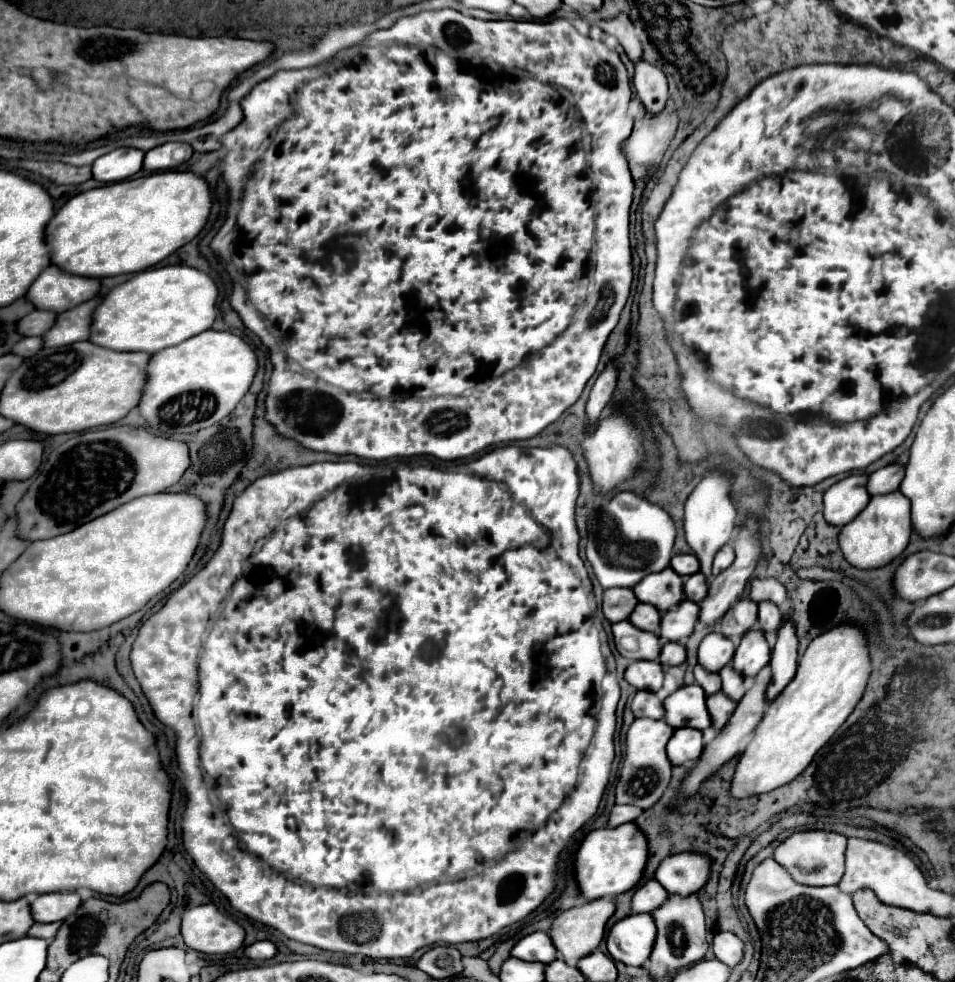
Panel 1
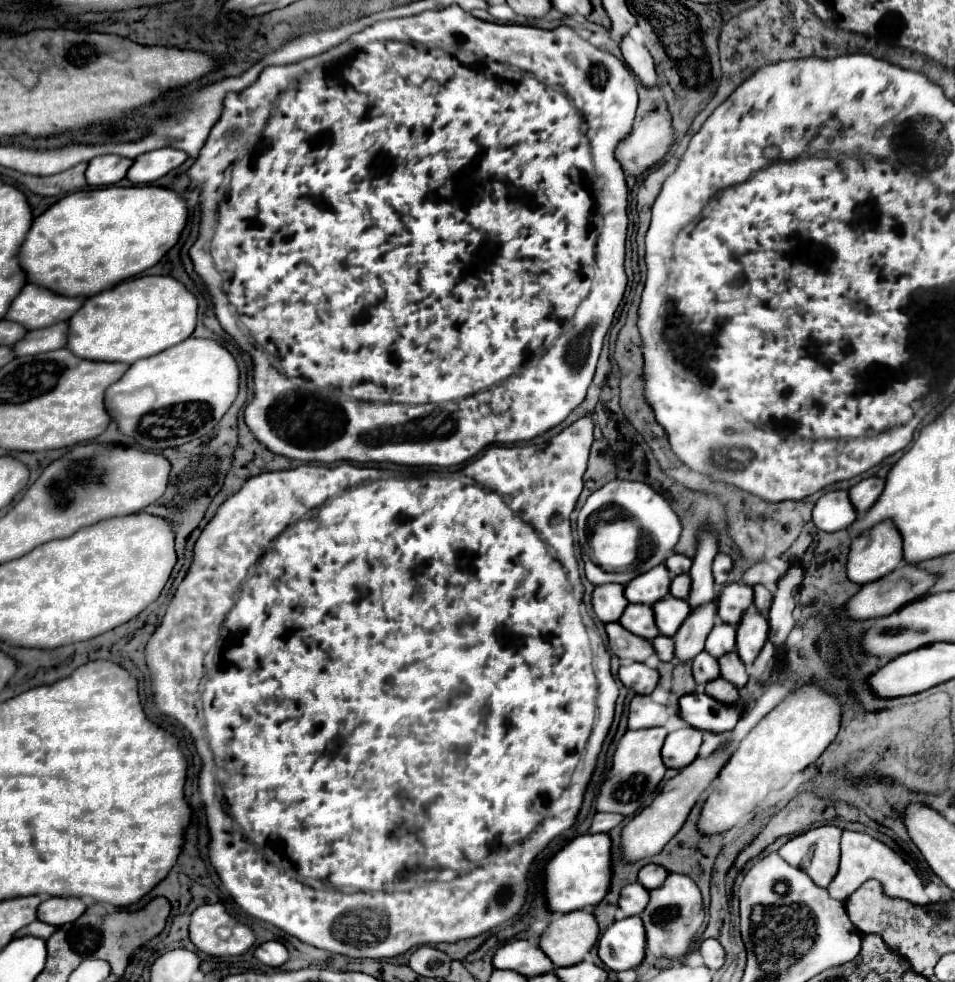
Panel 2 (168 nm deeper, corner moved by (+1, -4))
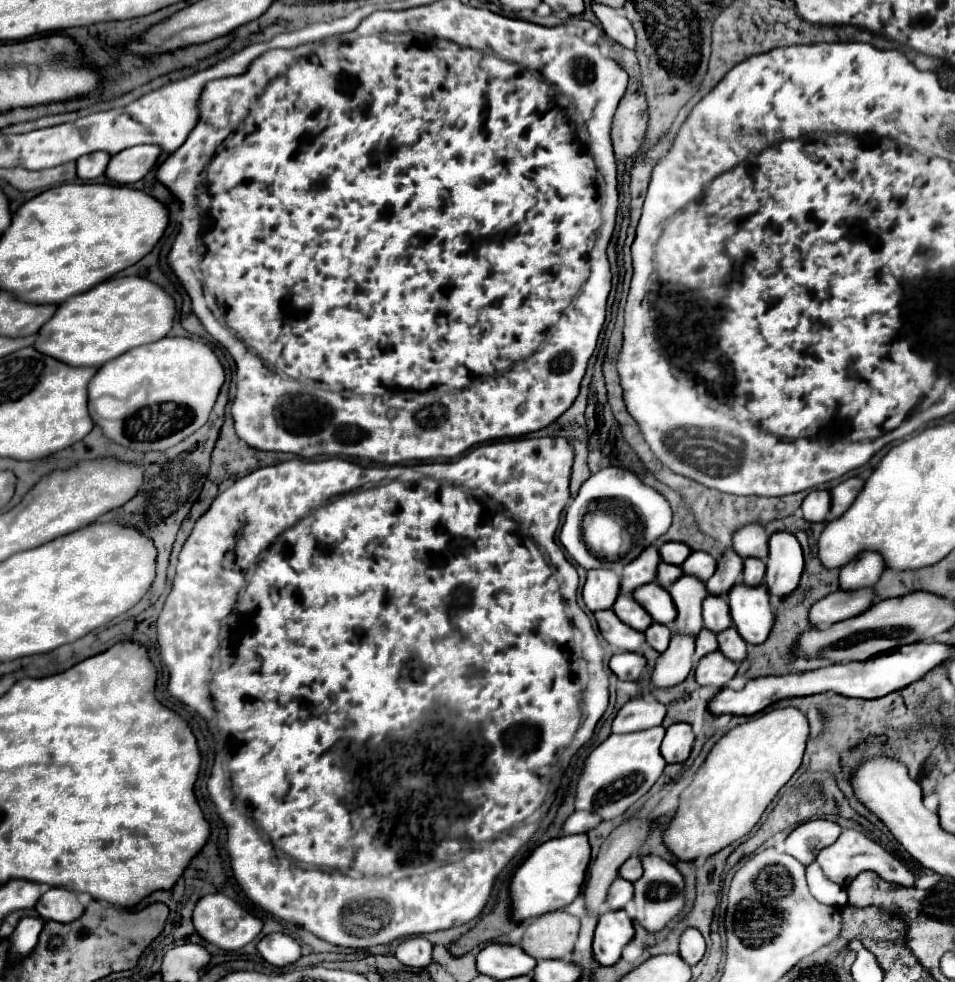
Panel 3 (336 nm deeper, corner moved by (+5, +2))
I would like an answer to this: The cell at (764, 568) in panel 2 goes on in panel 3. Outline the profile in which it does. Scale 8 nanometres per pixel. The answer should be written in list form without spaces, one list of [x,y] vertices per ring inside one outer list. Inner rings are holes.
[[[745,524],[741,528],[737,528],[737,532],[733,534],[733,548],[741,558],[747,556],[755,556],[755,558],[763,558],[765,562],[765,554],[769,550],[767,546],[767,532],[761,524]]]

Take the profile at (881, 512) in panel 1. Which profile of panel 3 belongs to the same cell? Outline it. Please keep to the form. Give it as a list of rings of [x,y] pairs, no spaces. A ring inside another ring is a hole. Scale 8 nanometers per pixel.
[[[873,552],[859,554],[853,562],[841,568],[839,590],[851,592],[865,586],[873,586],[883,570],[885,570],[885,562],[881,562],[881,554],[873,554]]]

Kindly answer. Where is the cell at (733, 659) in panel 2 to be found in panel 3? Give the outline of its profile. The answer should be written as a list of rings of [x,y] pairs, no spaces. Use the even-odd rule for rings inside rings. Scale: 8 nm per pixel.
[[[729,626],[727,630],[719,632],[717,634],[717,640],[719,640],[719,650],[733,662],[741,662],[745,658],[745,652],[747,652],[747,642],[739,636],[739,632]]]

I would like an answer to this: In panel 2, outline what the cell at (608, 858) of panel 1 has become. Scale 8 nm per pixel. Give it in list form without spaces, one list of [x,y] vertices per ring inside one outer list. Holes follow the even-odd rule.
[[[585,834],[573,838],[563,850],[559,850],[545,868],[545,892],[549,910],[573,912],[599,904],[611,888],[611,836],[609,834]]]

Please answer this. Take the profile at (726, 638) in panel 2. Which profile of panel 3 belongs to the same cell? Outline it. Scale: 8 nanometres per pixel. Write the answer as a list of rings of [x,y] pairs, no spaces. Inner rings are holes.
[[[713,594],[705,596],[705,600],[703,600],[703,622],[705,622],[705,628],[713,630],[715,634],[719,634],[721,630],[725,630],[733,624],[731,614],[729,614],[727,596],[713,596]]]

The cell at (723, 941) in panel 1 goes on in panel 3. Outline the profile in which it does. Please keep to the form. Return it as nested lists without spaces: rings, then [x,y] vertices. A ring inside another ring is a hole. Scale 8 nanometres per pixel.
[[[687,928],[679,936],[679,956],[683,958],[685,964],[693,966],[703,958],[703,954],[705,954],[705,940],[701,932],[695,928]]]

